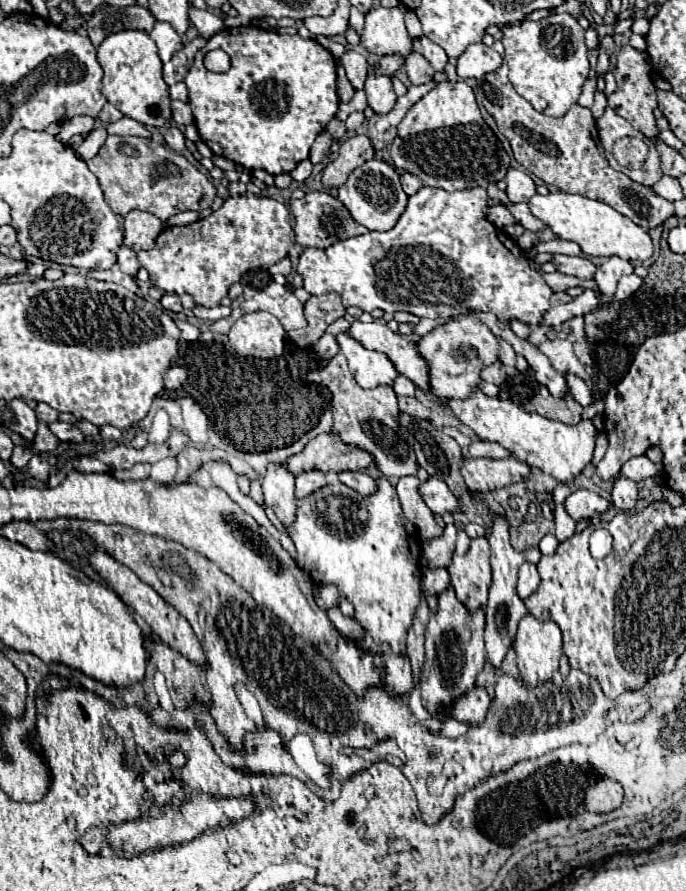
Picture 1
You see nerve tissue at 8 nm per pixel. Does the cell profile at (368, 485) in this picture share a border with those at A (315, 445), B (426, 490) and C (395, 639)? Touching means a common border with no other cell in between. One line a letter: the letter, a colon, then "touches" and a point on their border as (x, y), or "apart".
A: touches (353, 470)
B: apart
C: touches (359, 492)

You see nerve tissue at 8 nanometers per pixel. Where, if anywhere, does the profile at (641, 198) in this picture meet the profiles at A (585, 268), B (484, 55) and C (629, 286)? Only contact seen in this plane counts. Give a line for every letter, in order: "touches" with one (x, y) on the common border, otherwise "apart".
A: apart
B: touches (491, 71)
C: apart

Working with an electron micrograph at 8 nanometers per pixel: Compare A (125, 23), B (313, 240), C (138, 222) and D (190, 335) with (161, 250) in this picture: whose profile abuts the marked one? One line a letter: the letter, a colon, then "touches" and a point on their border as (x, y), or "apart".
A: apart
B: touches (291, 217)
C: touches (154, 241)
D: apart

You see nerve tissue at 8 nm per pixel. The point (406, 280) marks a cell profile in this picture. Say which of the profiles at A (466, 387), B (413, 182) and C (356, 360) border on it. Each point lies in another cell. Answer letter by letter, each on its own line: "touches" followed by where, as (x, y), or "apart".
A: touches (459, 315)
B: touches (416, 192)
C: apart

